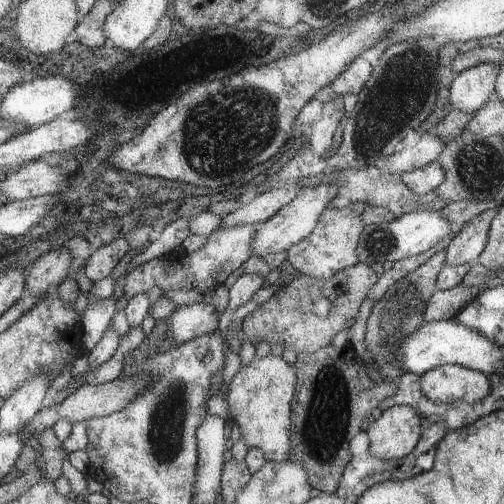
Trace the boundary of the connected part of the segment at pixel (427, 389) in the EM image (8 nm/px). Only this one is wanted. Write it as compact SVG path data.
M456 364L444 365L419 376L420 390L428 399L471 404L484 401L491 394L491 380L482 371Z

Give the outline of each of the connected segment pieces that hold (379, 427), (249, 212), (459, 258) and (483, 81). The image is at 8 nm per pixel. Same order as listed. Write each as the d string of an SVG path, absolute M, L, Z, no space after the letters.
M407 405L383 412L368 428L370 454L380 460L399 461L417 446L423 429L423 416Z
M295 183L288 188L275 186L272 190L254 197L249 203L234 210L222 219L222 228L232 228L240 224L266 223L275 216L282 207L294 201L301 192L301 184Z
M470 220L463 225L463 229L454 235L451 245L447 247L446 265L476 264L478 256L486 248L489 238L488 220Z
M482 63L466 71L454 72L450 85L453 109L476 113L489 102L498 81L500 65Z

